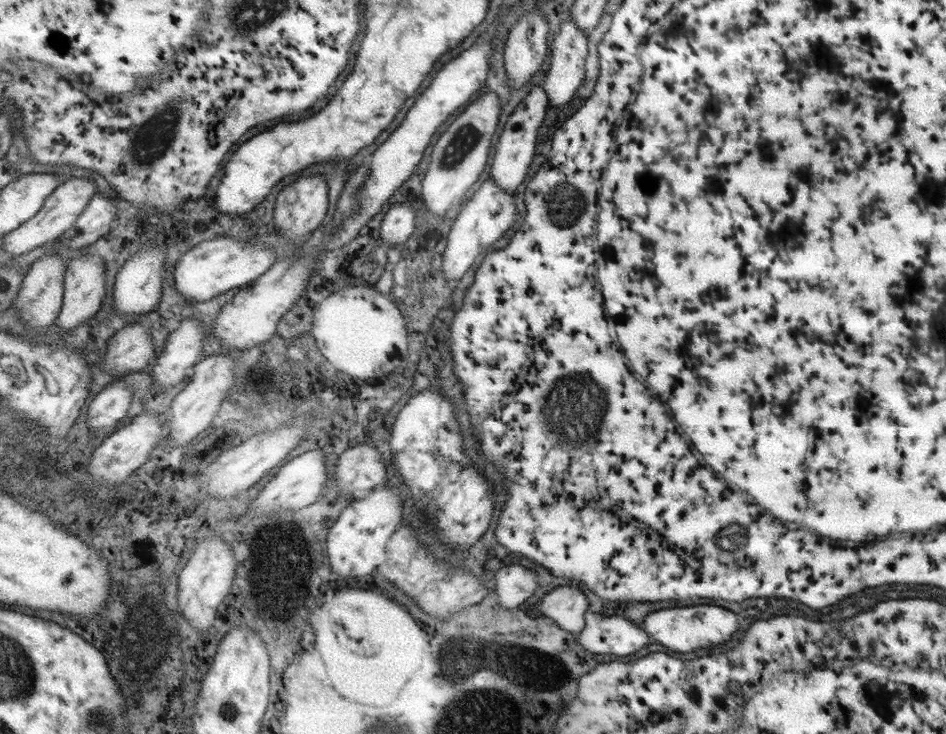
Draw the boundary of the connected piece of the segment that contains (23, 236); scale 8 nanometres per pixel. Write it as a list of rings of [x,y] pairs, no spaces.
[[[84,177],[71,178],[66,183],[62,183],[54,194],[48,197],[46,205],[36,217],[30,219],[18,230],[6,235],[6,245],[3,247],[14,256],[22,256],[22,254],[28,254],[38,248],[47,247],[76,225],[76,221],[80,219],[80,215],[88,208],[96,194],[98,194],[96,183],[86,180]]]

